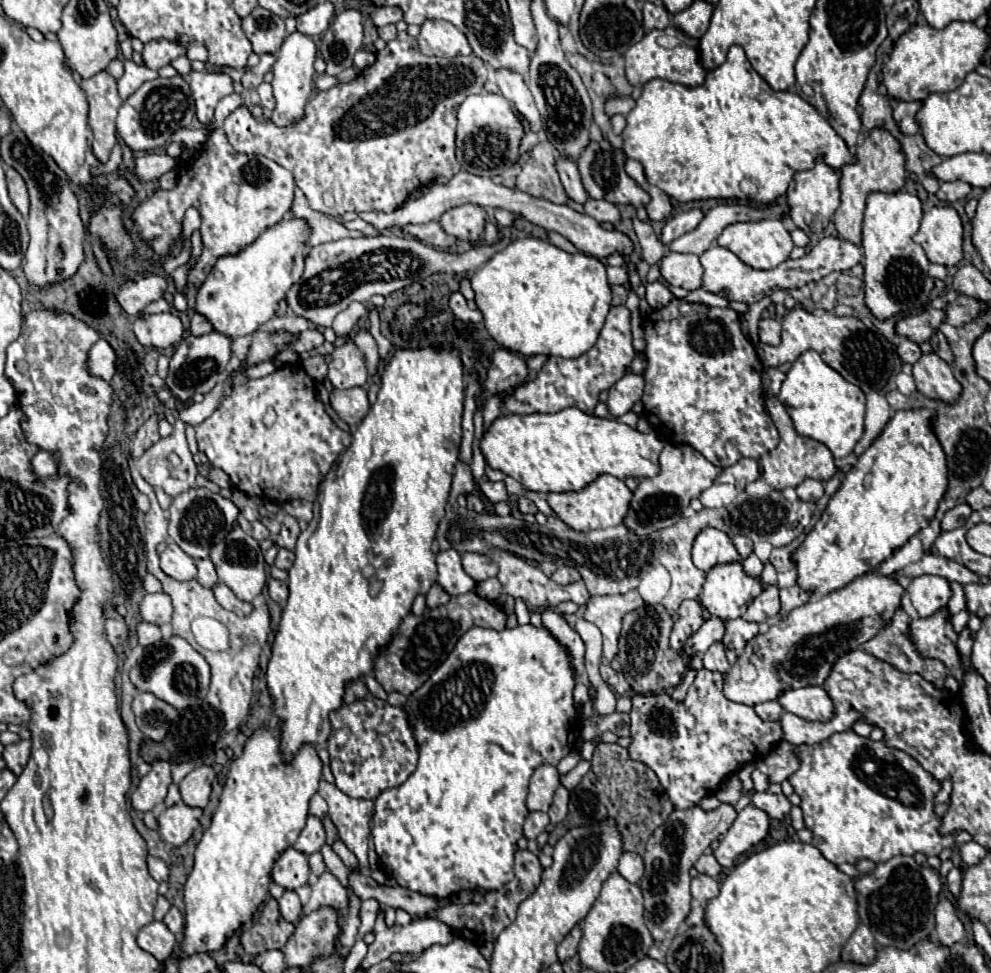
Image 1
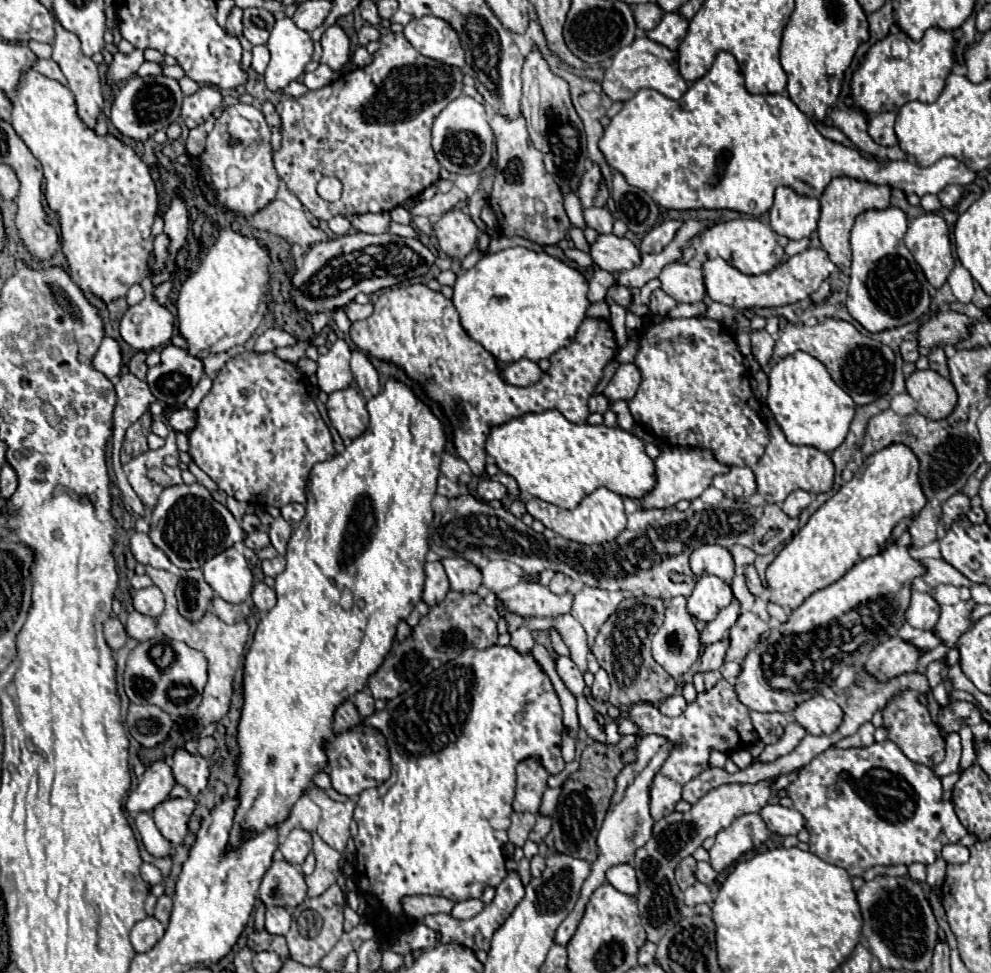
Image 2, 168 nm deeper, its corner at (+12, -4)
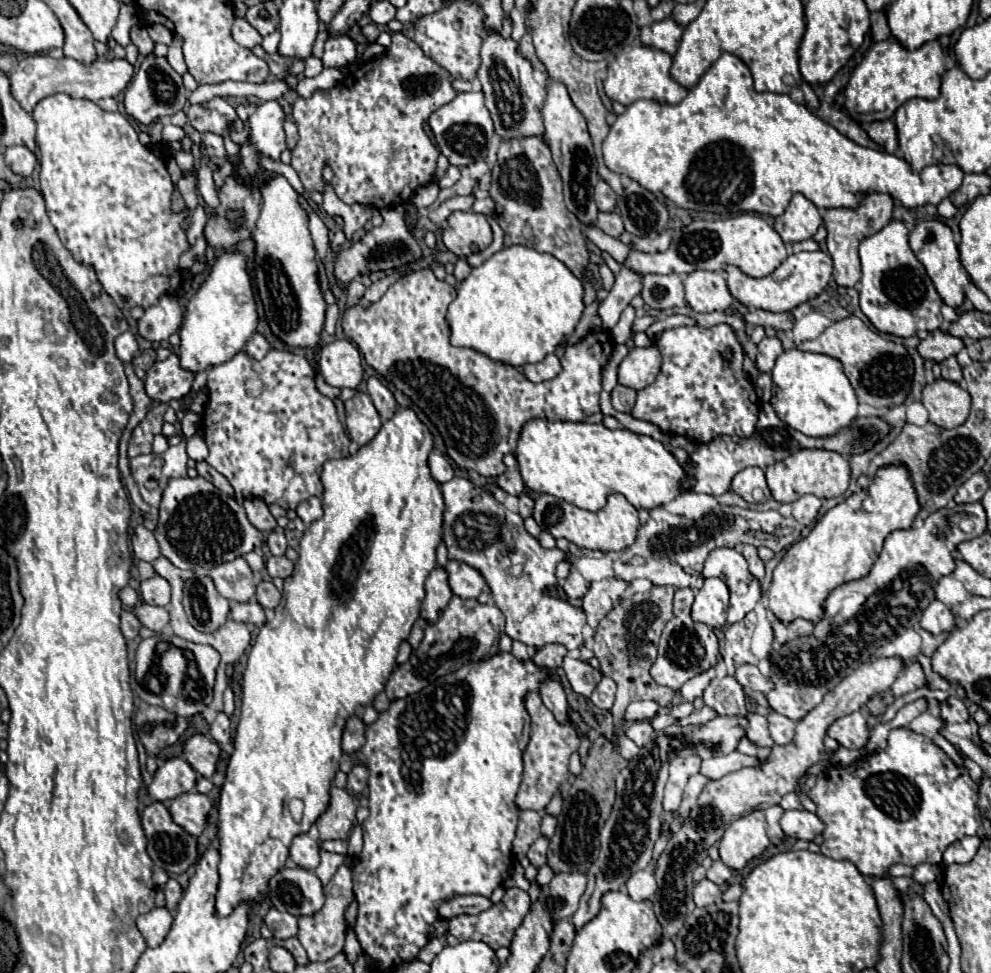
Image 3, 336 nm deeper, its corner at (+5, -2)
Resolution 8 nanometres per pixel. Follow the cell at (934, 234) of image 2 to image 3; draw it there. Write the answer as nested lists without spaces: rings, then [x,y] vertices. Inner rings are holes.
[[[929,221],[929,223],[919,223],[911,233],[909,233],[909,245],[915,253],[915,257],[919,259],[919,263],[925,267],[929,279],[933,281],[937,293],[941,295],[941,299],[951,305],[951,307],[959,307],[965,301],[965,287],[969,283],[969,275],[967,271],[961,267],[959,263],[959,251],[957,251],[957,243],[953,239],[951,229],[941,223],[941,221]]]

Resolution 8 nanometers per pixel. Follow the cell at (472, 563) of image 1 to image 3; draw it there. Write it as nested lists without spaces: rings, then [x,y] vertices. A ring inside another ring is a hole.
[[[449,561],[445,571],[447,571],[447,581],[453,595],[461,599],[477,599],[485,587],[485,579],[481,579],[481,573],[469,567],[467,563]]]

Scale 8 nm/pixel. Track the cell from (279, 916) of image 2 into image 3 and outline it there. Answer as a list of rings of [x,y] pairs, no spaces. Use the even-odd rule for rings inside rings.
[[[271,907],[269,913],[265,915],[265,925],[269,927],[275,939],[289,939],[297,935],[297,917],[281,913],[275,907]]]

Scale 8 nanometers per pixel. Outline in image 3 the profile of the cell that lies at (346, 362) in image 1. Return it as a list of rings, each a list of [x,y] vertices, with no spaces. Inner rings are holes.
[[[335,339],[321,347],[319,367],[325,381],[333,387],[355,389],[363,379],[361,355],[357,347],[347,339]]]

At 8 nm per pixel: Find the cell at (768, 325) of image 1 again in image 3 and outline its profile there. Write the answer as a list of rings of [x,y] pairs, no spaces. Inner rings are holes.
[[[765,337],[759,345],[759,353],[757,353],[757,369],[761,373],[771,373],[777,357],[783,353],[783,347],[781,347],[781,341],[777,337]]]

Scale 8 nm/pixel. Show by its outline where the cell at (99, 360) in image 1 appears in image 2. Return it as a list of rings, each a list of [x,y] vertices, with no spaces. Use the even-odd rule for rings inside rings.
[[[104,337],[94,359],[92,359],[92,367],[100,373],[104,373],[108,379],[114,379],[118,373],[120,373],[120,363],[122,363],[122,357],[120,357],[120,345],[110,339],[110,337]]]

